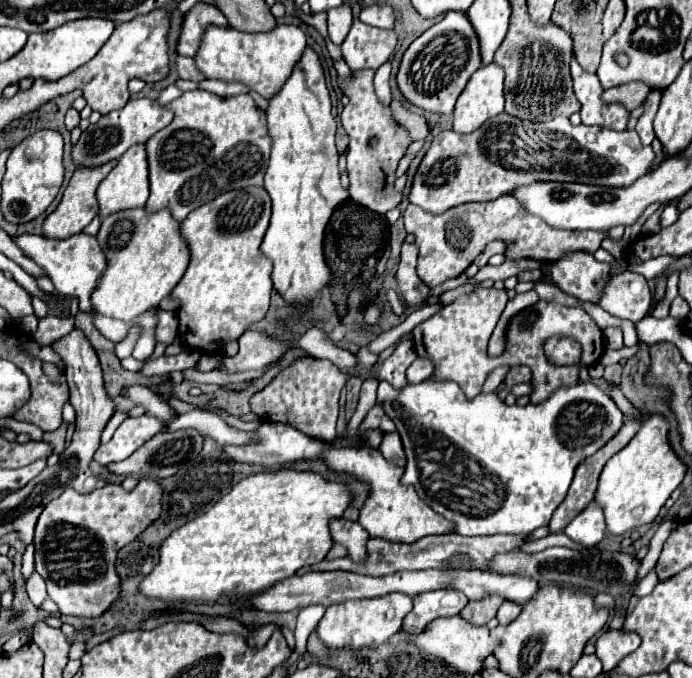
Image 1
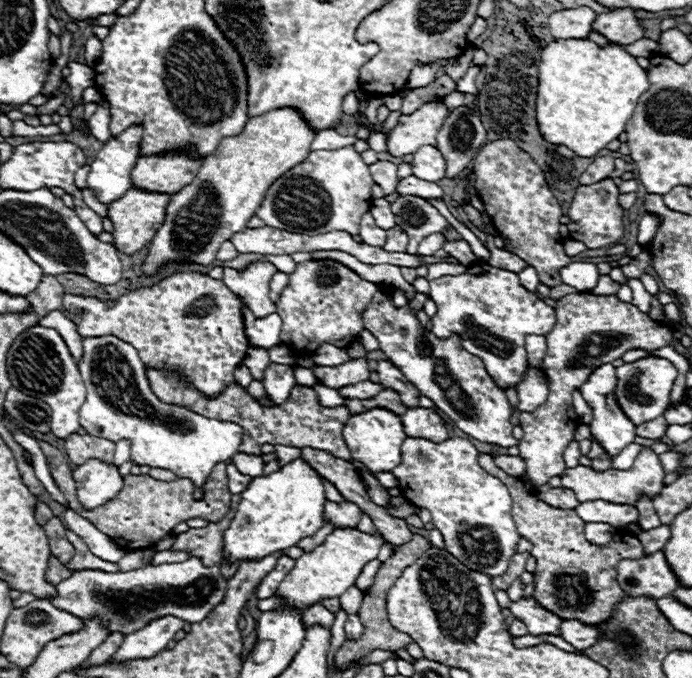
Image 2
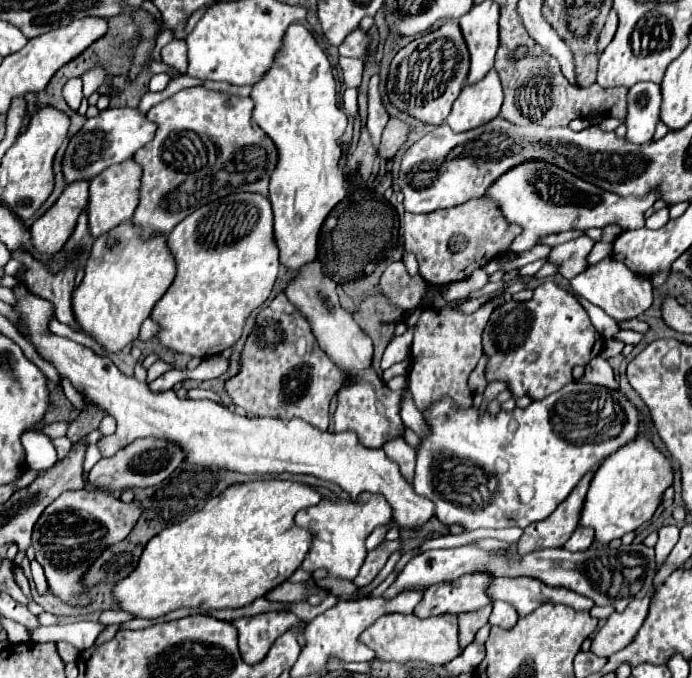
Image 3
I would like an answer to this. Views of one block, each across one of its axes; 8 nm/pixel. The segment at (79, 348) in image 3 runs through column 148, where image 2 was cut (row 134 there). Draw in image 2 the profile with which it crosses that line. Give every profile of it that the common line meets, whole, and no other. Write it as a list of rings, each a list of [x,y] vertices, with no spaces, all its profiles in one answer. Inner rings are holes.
[[[432,100],[422,104],[412,114],[402,114],[396,128],[386,136],[388,152],[392,156],[414,154],[420,146],[434,146],[436,134],[440,132],[450,110],[444,100]]]

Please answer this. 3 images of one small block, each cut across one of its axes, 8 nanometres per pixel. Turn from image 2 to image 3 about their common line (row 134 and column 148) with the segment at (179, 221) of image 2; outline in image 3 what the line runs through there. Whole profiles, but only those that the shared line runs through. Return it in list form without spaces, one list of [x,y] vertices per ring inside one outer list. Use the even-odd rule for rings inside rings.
[[[126,220],[96,238],[84,268],[84,280],[72,294],[74,316],[84,334],[90,334],[108,352],[118,352],[136,340],[140,324],[170,288],[174,276],[176,264],[166,246],[166,234],[142,238],[140,228]]]

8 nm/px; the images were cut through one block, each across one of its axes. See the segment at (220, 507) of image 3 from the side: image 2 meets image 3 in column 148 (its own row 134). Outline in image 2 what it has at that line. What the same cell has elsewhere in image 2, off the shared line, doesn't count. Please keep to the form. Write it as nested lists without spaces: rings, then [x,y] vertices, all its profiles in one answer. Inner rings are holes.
[[[554,40],[538,60],[536,122],[542,138],[590,158],[624,132],[638,98],[648,90],[648,76],[622,46],[598,48],[590,40]]]

